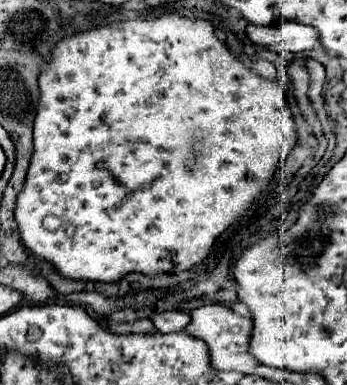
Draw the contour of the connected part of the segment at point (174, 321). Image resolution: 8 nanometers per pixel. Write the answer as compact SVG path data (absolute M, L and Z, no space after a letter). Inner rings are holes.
M162 311L162 313L152 315L152 323L154 323L156 331L160 331L160 333L182 331L188 325L188 319L190 319L190 315L186 315L182 311Z

